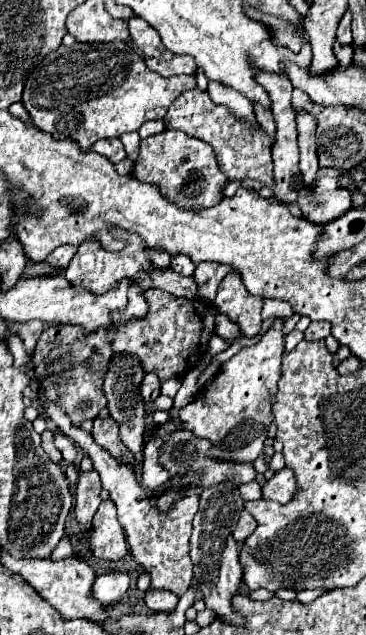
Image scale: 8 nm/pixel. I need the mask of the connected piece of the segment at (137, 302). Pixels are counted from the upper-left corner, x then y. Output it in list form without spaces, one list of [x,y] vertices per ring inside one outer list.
[[[116,229],[114,231],[116,237],[120,239],[126,239],[128,247],[122,249],[122,251],[116,251],[116,253],[110,253],[106,249],[102,249],[96,241],[86,241],[78,247],[78,253],[74,255],[74,259],[70,261],[64,277],[70,281],[70,285],[78,287],[78,289],[88,289],[90,293],[96,293],[96,295],[102,295],[106,293],[106,289],[118,285],[122,279],[128,279],[134,287],[128,289],[128,305],[122,313],[114,313],[112,321],[114,325],[124,325],[128,323],[130,319],[140,319],[140,317],[146,317],[148,315],[148,303],[144,299],[144,291],[152,289],[152,277],[150,277],[150,271],[152,271],[152,261],[148,257],[148,247],[144,245],[144,241],[140,241],[140,237],[136,237],[134,233],[126,233],[126,231],[120,231]]]

